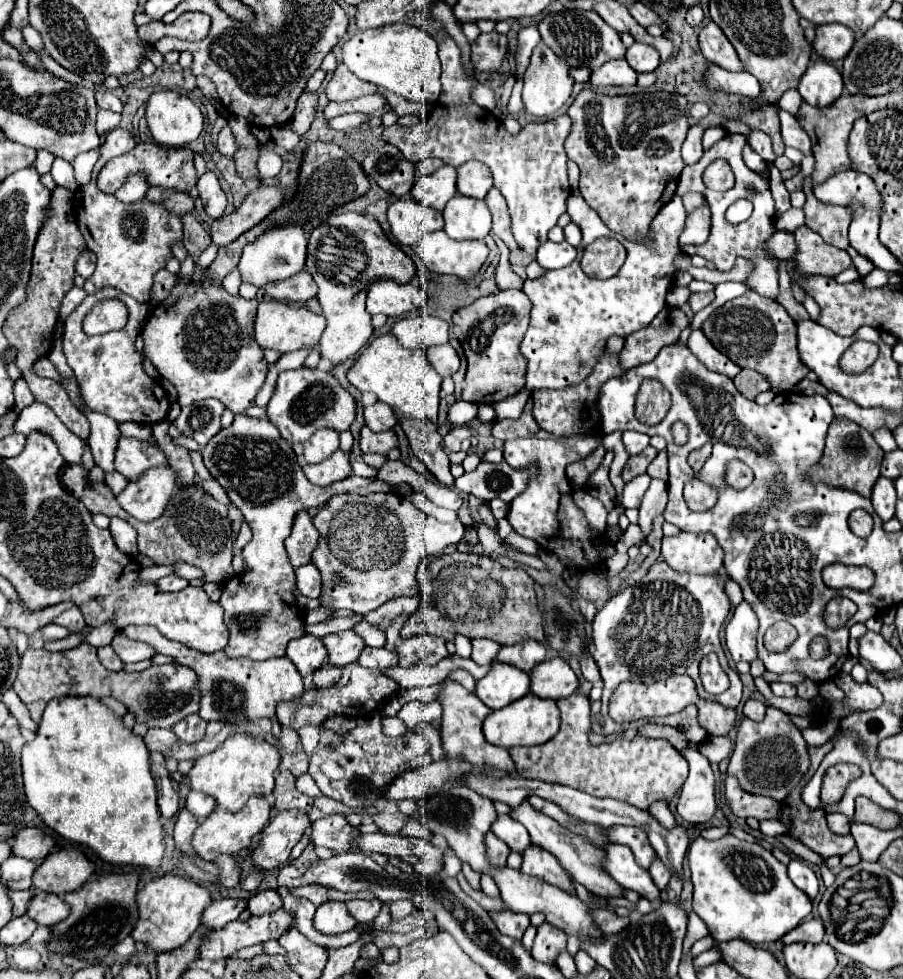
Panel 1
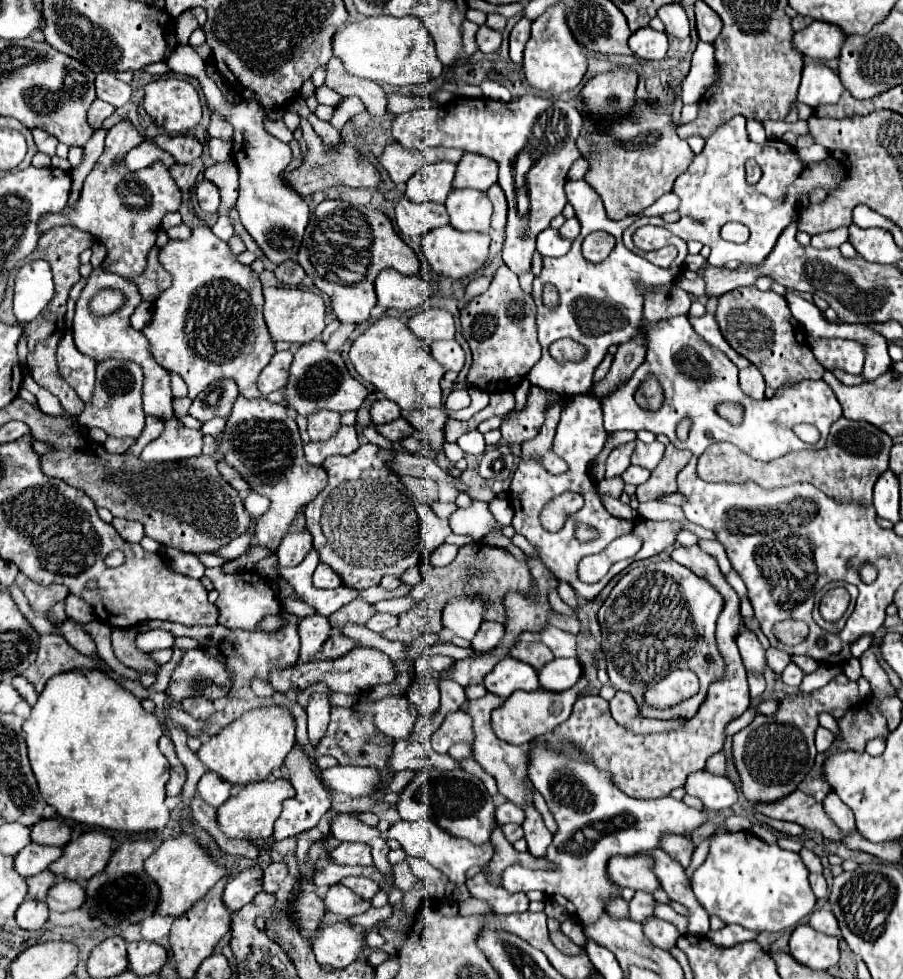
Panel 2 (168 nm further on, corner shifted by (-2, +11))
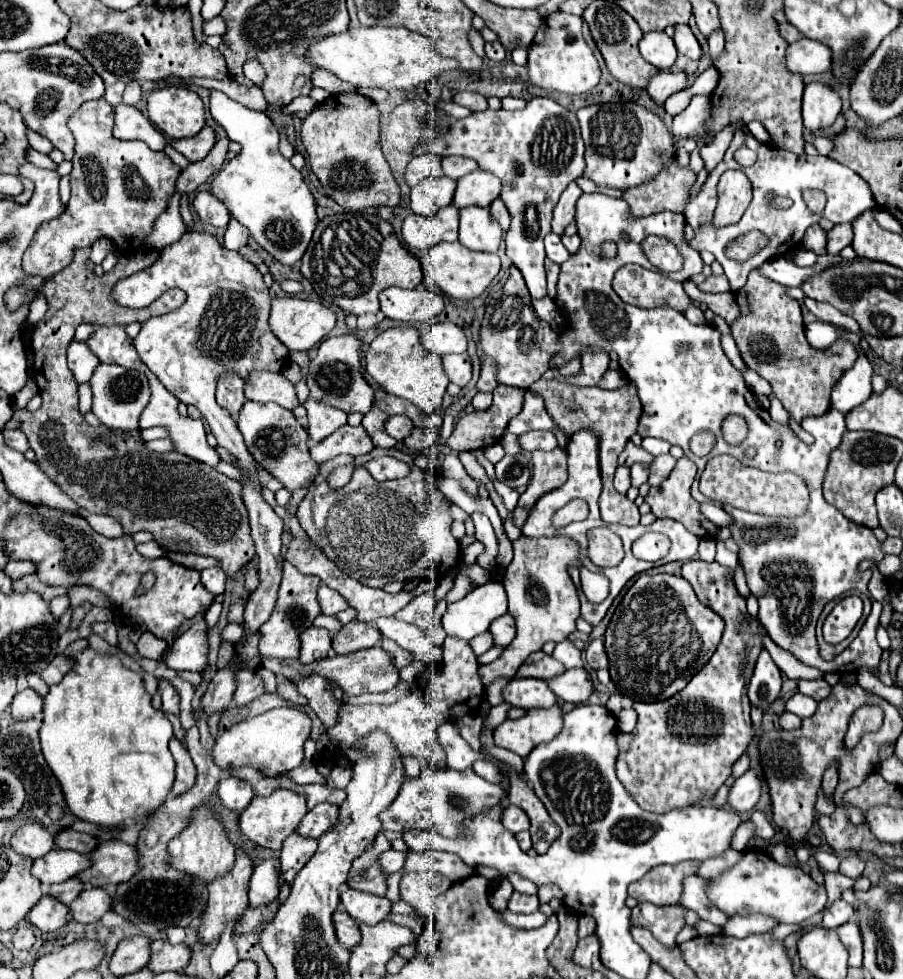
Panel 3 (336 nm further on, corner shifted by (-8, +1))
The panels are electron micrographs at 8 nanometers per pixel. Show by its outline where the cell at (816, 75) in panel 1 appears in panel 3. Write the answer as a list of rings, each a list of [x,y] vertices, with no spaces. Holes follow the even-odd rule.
[[[810,82],[804,88],[802,118],[806,130],[820,132],[824,128],[830,128],[840,110],[842,110],[840,96],[830,86],[820,82]]]

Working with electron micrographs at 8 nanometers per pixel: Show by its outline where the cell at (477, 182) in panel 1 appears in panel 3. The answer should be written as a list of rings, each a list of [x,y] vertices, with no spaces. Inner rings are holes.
[[[476,170],[458,180],[458,188],[454,192],[454,206],[490,206],[500,196],[500,180],[484,170]]]

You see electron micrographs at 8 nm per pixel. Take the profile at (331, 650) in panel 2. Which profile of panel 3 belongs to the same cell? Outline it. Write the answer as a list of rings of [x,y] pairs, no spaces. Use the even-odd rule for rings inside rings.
[[[348,622],[332,636],[332,648],[336,654],[350,654],[354,650],[364,650],[378,646],[382,642],[380,630],[376,630],[374,624],[366,622]]]

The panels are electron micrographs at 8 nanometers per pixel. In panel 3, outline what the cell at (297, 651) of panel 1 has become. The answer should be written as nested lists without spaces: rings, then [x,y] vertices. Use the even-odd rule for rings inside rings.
[[[306,628],[300,634],[300,662],[310,664],[328,656],[330,650],[330,632],[326,628]]]

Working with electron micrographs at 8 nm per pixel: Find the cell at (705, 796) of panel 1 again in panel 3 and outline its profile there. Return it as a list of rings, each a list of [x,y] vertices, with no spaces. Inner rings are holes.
[[[748,770],[740,778],[736,778],[726,806],[738,814],[754,810],[756,802],[760,800],[760,788],[762,788],[762,782],[760,782],[758,774],[754,770]]]

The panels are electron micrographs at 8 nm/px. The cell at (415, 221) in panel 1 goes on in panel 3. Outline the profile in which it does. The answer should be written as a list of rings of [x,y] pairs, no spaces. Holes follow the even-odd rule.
[[[446,206],[436,216],[416,216],[408,214],[402,224],[402,238],[410,248],[428,252],[438,242],[458,240],[458,208]]]

